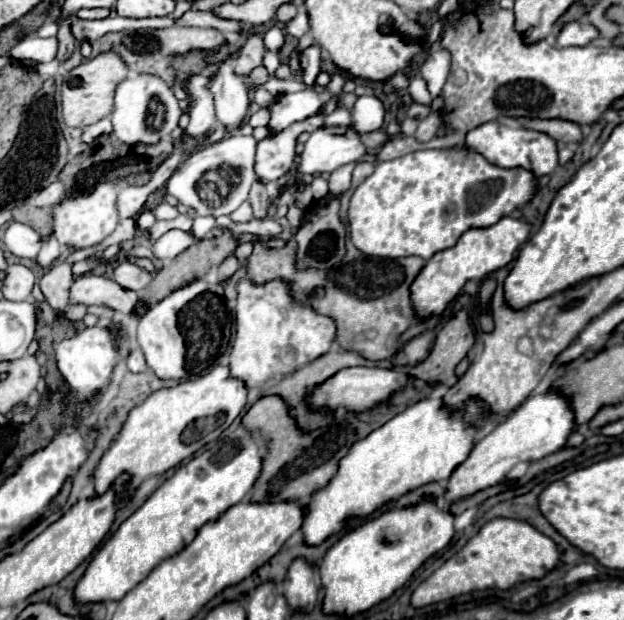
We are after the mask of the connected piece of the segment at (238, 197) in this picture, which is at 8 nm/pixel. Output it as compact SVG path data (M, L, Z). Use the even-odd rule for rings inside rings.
M244 122L230 138L224 138L216 144L210 144L190 154L188 160L182 162L166 182L166 192L184 206L196 208L200 216L232 214L248 198L248 190L256 180L254 174L256 140L253 130L254 128ZM234 152L242 152L242 160L238 160Z

